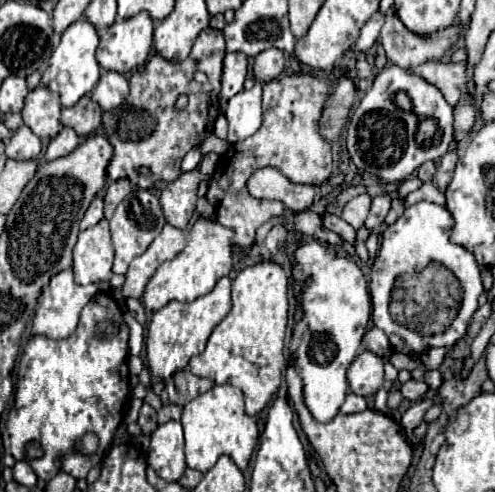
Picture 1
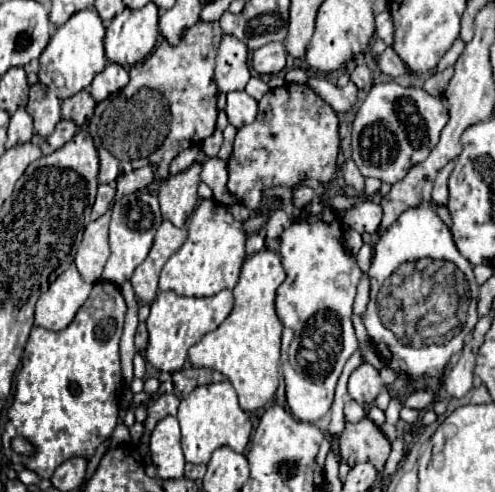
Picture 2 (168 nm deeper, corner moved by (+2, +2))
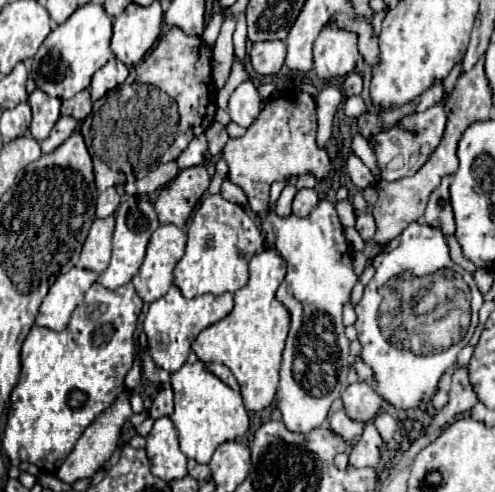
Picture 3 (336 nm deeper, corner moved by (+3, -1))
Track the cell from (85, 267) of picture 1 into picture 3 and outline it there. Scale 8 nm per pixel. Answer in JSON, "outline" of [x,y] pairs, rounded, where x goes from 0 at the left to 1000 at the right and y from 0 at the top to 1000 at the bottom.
{"outline":[[[218,439],[210,447],[190,447],[178,484],[170,492],[158,541],[206,557],[218,545],[222,512],[226,512],[226,467],[230,467],[230,439]]]}

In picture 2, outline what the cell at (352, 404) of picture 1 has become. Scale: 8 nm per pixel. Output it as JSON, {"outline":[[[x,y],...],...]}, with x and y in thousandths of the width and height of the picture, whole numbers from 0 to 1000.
{"outline":[[[705,811],[705,815],[697,819],[697,856],[701,856],[701,860],[721,860],[721,856],[729,856],[733,848],[737,848],[737,831],[733,831],[721,815]]]}

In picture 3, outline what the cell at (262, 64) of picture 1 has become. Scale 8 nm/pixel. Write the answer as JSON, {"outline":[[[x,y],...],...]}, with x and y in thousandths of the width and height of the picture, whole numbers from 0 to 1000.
{"outline":[[[517,85],[505,106],[505,126],[517,150],[525,154],[558,154],[578,118],[574,85]]]}

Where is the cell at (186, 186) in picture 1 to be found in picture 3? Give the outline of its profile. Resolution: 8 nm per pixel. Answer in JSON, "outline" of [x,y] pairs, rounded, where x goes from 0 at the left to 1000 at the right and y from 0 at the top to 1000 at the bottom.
{"outline":[[[388,337],[368,346],[343,374],[335,374],[319,394],[319,447],[323,455],[352,455],[376,463],[388,427],[404,411],[408,394],[424,374],[416,337]]]}

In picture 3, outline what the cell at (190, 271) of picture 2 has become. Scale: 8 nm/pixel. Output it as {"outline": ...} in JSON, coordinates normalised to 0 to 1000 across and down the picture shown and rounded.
{"outline":[[[444,394],[420,398],[392,431],[376,472],[376,512],[352,545],[352,577],[364,585],[368,602],[392,606],[408,598],[473,598],[501,573],[501,533],[529,504],[533,488],[517,451],[493,431],[489,419],[453,407]]]}

